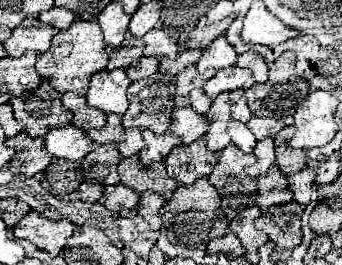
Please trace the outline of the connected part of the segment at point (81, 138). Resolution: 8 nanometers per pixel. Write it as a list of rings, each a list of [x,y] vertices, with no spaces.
[[[62,127],[62,129],[52,129],[48,131],[46,139],[46,149],[48,153],[52,153],[52,157],[56,159],[68,159],[68,161],[78,161],[78,145],[82,145],[82,153],[86,151],[92,153],[92,149],[96,149],[96,143],[90,141],[90,137],[78,129],[78,127]]]

